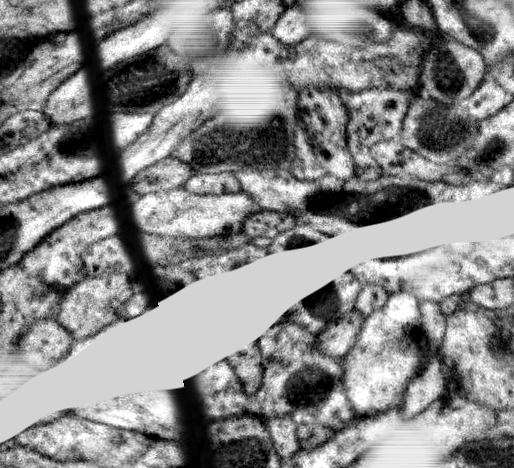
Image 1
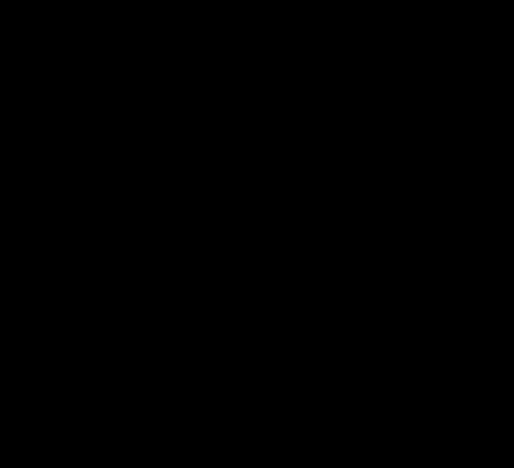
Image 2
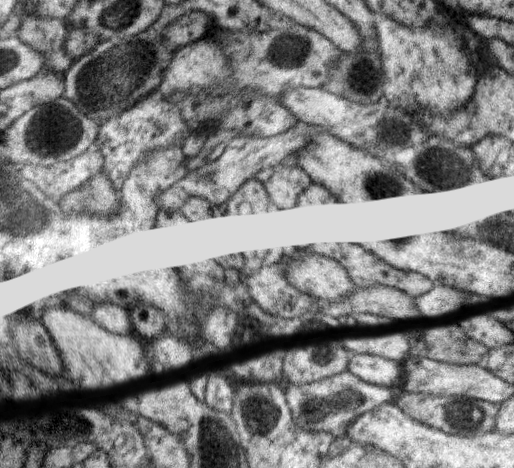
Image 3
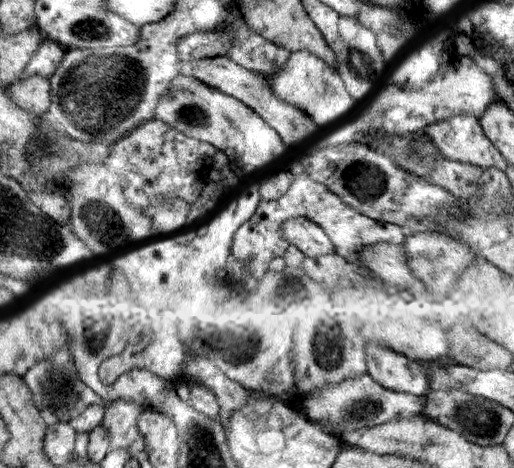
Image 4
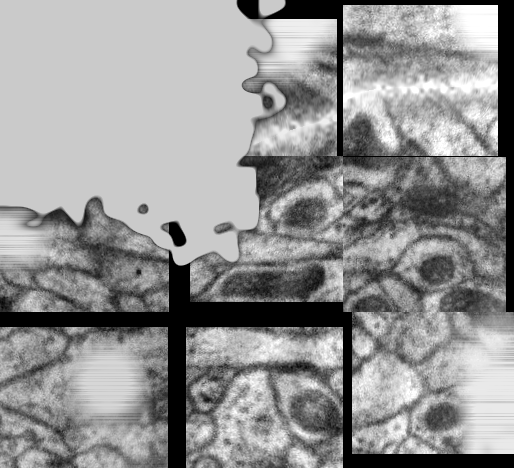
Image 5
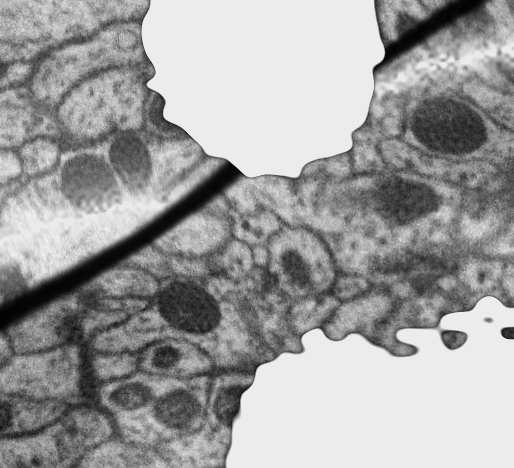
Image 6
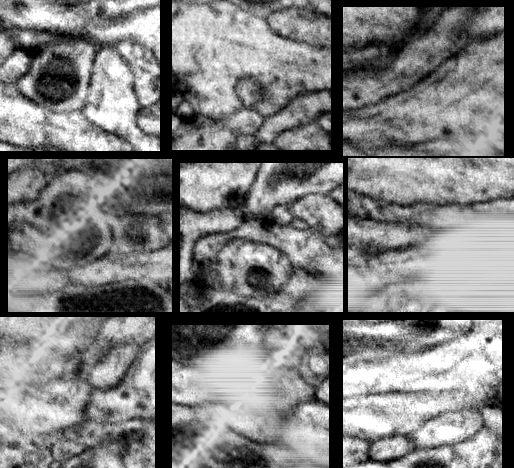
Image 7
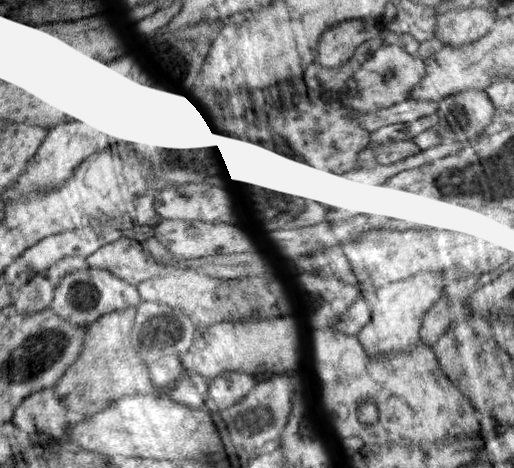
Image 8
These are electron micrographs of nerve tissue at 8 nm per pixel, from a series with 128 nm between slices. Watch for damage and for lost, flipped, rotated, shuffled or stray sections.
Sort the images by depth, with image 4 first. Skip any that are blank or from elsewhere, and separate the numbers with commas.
4, 3, 6, 1, 8, 5, 7

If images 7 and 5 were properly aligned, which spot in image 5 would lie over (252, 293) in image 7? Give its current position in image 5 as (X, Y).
(446, 281)

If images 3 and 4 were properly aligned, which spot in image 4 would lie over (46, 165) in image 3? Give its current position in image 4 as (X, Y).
(49, 189)

